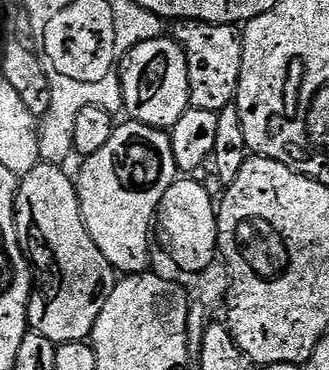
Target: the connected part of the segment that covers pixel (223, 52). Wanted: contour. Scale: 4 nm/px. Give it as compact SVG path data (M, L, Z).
M181 19L173 27L171 38L186 57L189 104L217 113L233 106L242 73L243 34L231 23L200 23L197 19Z

